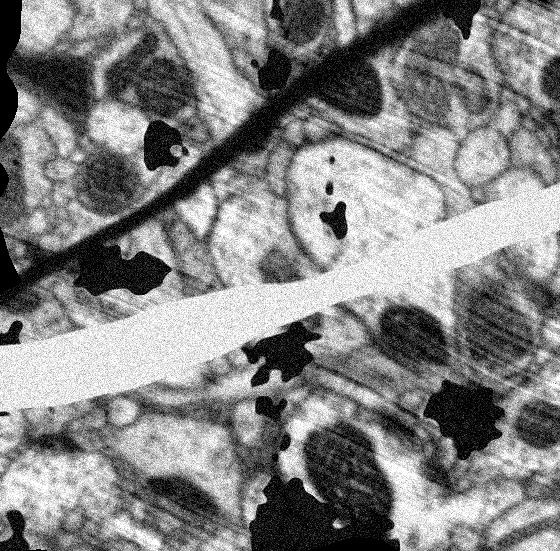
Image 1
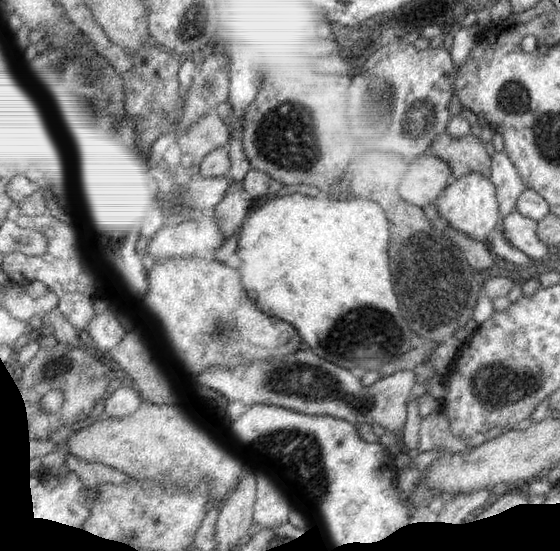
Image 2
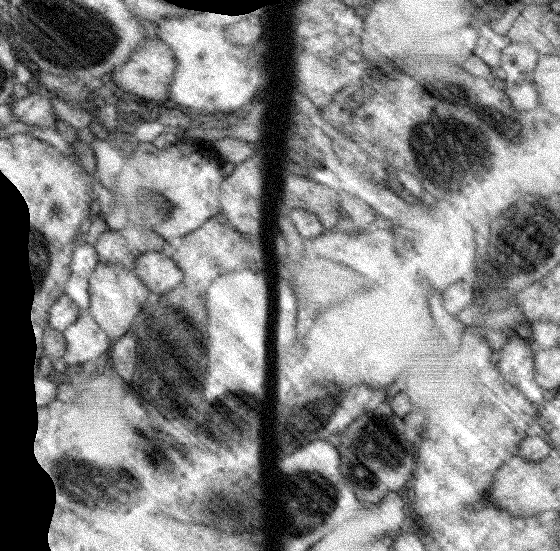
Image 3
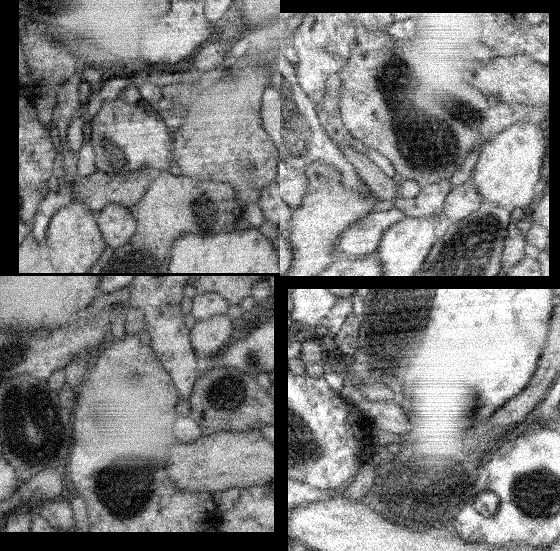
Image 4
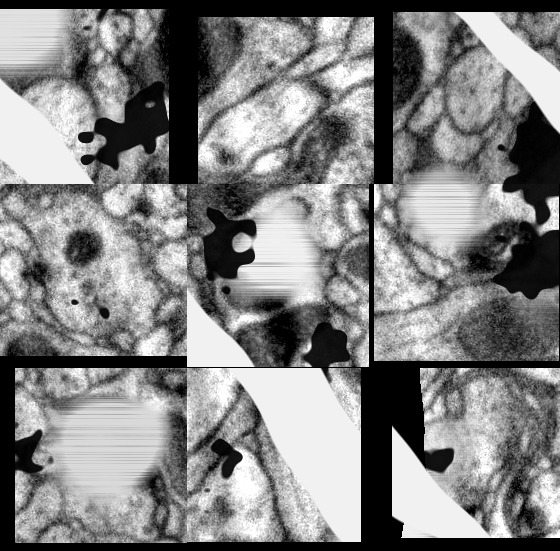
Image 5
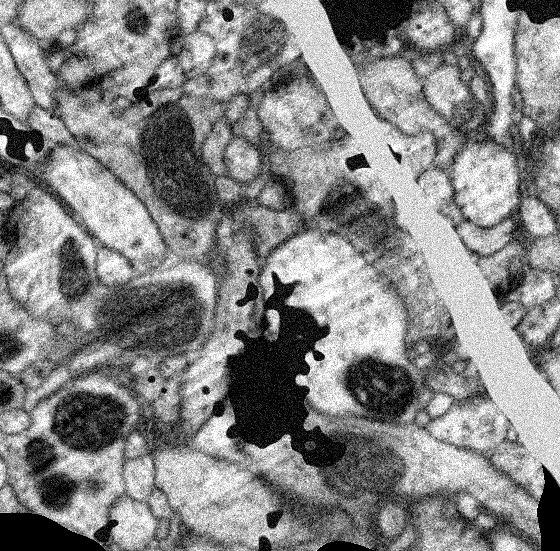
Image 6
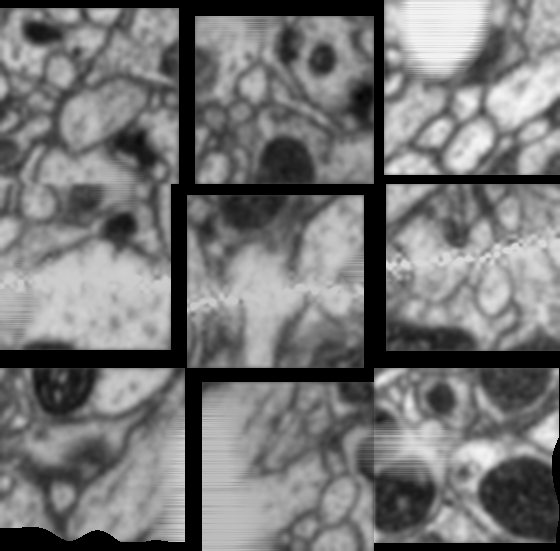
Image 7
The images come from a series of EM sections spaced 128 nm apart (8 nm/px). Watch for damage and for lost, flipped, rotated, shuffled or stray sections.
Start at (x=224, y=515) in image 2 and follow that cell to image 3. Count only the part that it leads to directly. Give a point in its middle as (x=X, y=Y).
(x=411, y=550)

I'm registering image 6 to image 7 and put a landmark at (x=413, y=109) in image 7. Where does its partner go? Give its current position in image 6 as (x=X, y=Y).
(x=55, y=91)

